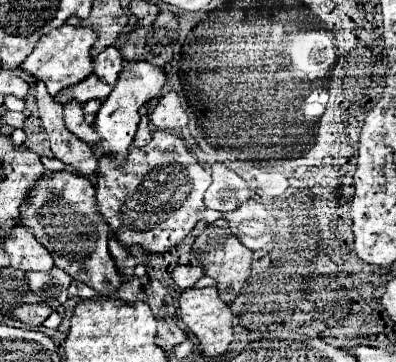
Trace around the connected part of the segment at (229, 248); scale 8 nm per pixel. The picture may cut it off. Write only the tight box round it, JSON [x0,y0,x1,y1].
[190,219,252,305]

